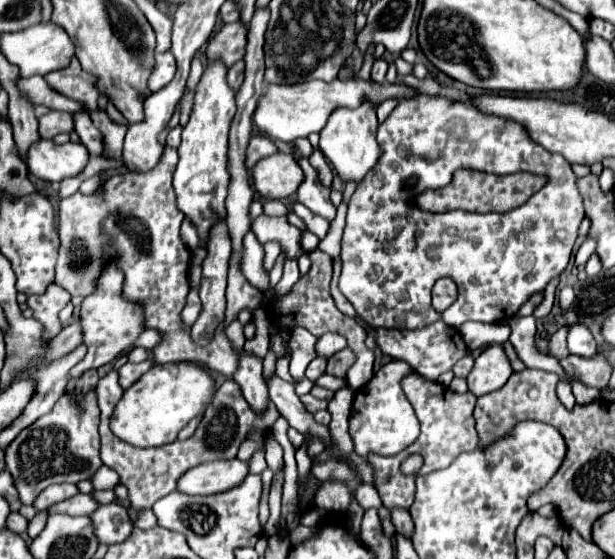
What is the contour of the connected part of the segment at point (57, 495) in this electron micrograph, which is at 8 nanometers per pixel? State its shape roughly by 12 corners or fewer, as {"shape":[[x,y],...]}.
{"shape":[[69,483],[51,485],[35,499],[33,507],[45,511],[49,505],[79,493]]}

